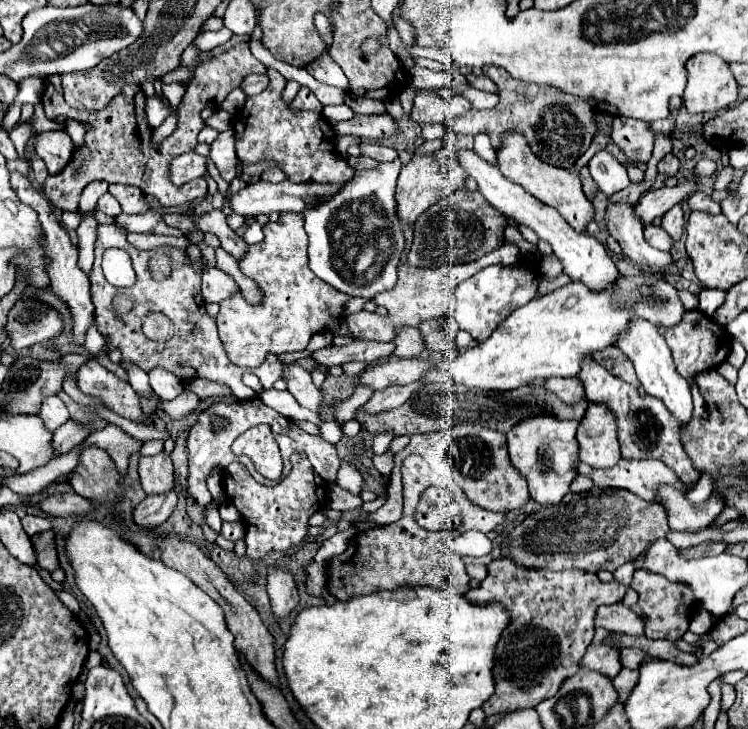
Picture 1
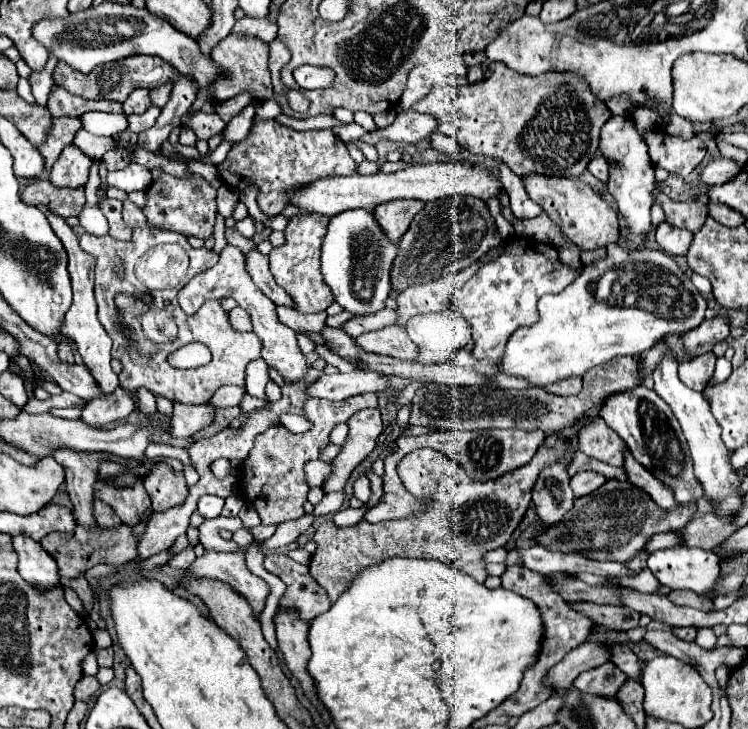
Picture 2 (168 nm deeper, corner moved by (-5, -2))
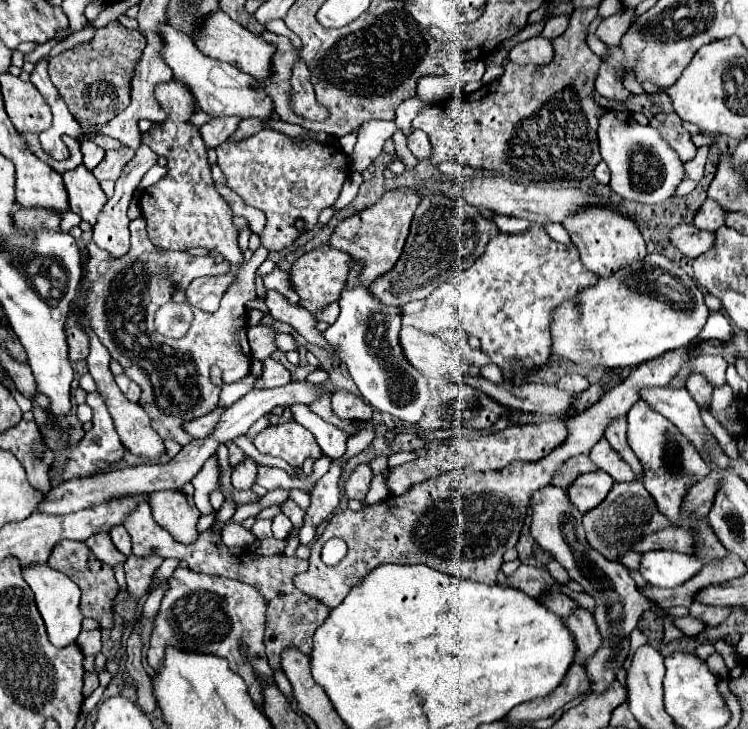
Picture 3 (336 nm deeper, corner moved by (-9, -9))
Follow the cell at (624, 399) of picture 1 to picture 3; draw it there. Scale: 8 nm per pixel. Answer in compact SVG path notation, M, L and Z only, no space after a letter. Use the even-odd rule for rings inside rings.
M646 401L634 403L626 419L628 419L628 445L632 447L632 451L642 461L644 467L642 483L648 489L648 493L654 497L658 509L666 517L676 521L680 503L686 495L686 485L692 487L698 481L702 481L702 477L710 473L710 467L700 457L698 449L694 449L694 445L690 445L690 441L686 441L682 433L678 433L678 427L660 413L654 413L654 409L646 405Z

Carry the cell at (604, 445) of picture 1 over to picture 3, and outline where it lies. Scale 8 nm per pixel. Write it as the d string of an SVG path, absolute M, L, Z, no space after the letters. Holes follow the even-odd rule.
M600 439L592 449L590 449L590 459L608 475L612 475L614 481L634 481L634 473L628 467L628 463L624 463L618 453L610 447L610 443L606 439Z

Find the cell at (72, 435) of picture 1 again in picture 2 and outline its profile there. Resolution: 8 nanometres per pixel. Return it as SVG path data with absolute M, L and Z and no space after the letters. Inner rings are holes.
M118 386L118 390L106 398L94 398L86 404L82 418L86 424L90 426L104 426L110 424L118 418L128 418L128 414L136 408L134 400L126 394L126 390L122 386Z

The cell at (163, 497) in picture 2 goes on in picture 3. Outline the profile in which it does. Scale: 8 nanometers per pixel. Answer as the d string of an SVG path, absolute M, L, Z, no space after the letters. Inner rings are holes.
M166 489L150 493L148 503L152 507L154 521L162 529L166 529L176 541L192 543L198 537L196 523L201 514L194 505L192 495L186 495L184 491L176 489Z

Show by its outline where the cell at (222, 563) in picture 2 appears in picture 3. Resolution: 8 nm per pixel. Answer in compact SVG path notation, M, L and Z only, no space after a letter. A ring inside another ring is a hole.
M178 567L170 577L170 589L164 593L158 617L154 621L148 663L152 669L158 669L162 665L166 645L174 645L184 651L214 653L230 661L230 669L246 681L248 693L254 697L256 705L262 707L262 681L258 679L258 673L264 681L272 681L272 669L266 661L264 625L266 599L258 593L258 589L226 577L194 573ZM242 643L246 645L246 653L240 653Z

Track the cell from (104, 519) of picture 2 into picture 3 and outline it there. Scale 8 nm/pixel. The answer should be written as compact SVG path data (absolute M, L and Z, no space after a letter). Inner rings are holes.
M114 525L114 529L110 529L110 537L120 553L124 553L124 555L132 553L130 551L130 535L126 533L126 529L122 525Z

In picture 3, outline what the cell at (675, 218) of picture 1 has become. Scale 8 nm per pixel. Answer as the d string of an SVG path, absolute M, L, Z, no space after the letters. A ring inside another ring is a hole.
M706 199L704 205L698 209L696 217L694 217L694 227L698 229L706 229L706 231L716 231L718 227L724 225L724 209L712 201L712 199Z

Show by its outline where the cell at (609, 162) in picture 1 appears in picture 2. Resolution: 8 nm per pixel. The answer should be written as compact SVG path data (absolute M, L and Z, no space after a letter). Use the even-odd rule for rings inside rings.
M596 154L592 158L592 162L588 164L588 170L602 182L608 182L608 162L606 158L602 158L602 154Z

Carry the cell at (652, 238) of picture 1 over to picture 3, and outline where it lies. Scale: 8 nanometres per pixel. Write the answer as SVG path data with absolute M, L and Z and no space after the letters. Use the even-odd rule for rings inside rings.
M676 225L670 229L670 243L682 255L696 259L714 243L714 233L700 231L694 225Z

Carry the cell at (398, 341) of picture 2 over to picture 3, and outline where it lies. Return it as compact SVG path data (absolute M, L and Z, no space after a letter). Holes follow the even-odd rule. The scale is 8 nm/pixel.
M402 327L400 345L404 357L414 369L428 377L442 377L446 381L460 383L468 371L474 373L468 361L462 361L458 353L446 349L446 345L428 333L414 327Z

